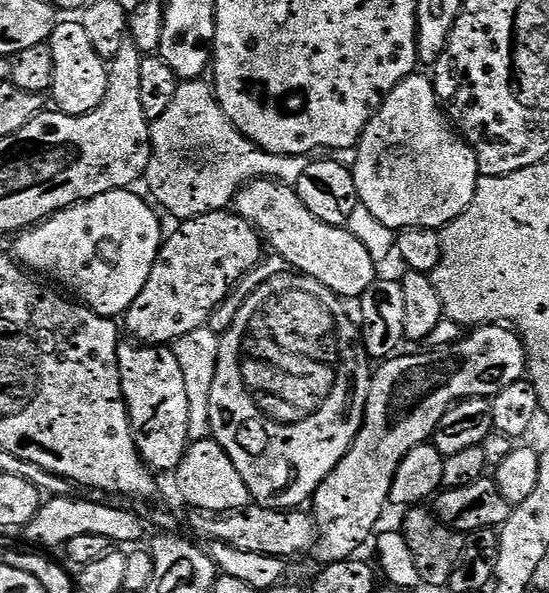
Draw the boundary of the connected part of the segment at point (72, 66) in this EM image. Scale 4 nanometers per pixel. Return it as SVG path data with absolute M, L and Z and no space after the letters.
M82 22L58 24L57 30L49 40L53 57L54 83L51 86L50 98L55 98L54 106L64 115L89 115L105 101L111 90L111 73L108 60L102 59L89 41Z

